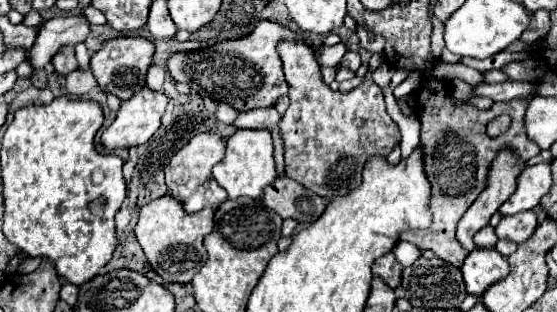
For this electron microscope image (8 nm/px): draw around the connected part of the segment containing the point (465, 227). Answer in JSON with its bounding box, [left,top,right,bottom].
[456,149,526,251]

